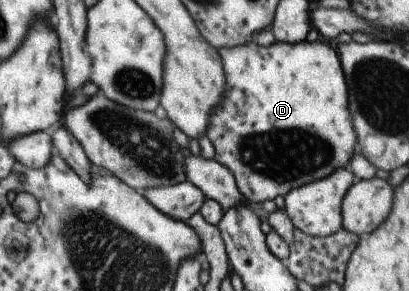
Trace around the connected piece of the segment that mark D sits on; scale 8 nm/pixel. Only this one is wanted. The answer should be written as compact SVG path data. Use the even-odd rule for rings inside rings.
M254 38L249 40L247 44L231 48L221 48L219 50L221 56L221 66L225 70L225 80L227 80L227 94L223 98L221 104L217 104L211 116L209 116L209 126L205 130L207 140L213 146L213 160L224 166L231 172L237 190L241 192L241 196L247 198L249 202L260 204L265 200L273 200L275 196L285 196L286 192L293 188L299 188L303 184L309 184L313 180L321 180L325 176L329 176L331 172L335 172L337 168L341 168L343 164L347 164L353 156L353 146L355 146L355 130L351 124L351 116L347 110L347 86L345 86L345 77L341 72L341 64L337 58L336 50L333 44L326 41L317 41L312 43L299 42L299 44L281 44L281 42L273 42L267 48L259 48Z

